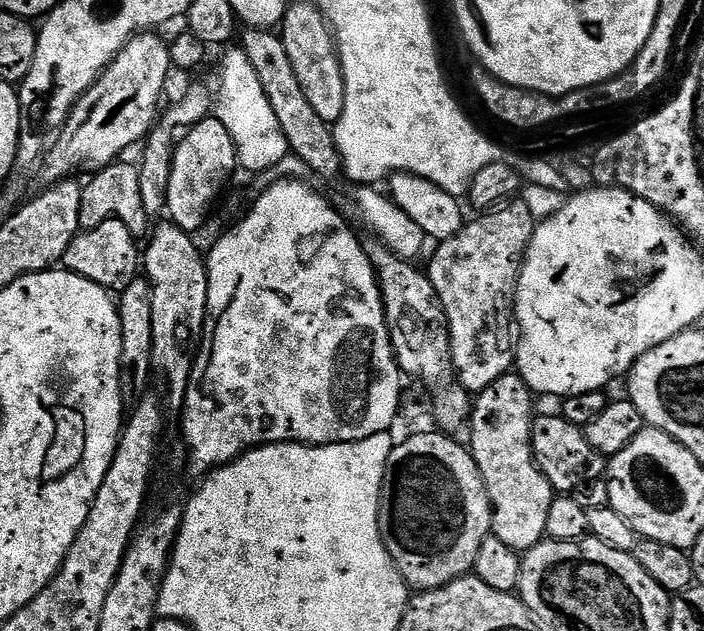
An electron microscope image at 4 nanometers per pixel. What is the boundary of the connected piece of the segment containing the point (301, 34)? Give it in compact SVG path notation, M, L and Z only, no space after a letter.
M289 3L278 35L284 41L290 66L294 66L294 74L298 76L298 82L310 106L314 106L314 114L318 114L318 118L326 122L337 120L344 105L345 81L340 74L340 59L336 55L332 33L315 3Z

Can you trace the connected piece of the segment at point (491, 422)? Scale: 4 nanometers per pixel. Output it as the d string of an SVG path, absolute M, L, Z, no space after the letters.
M507 372L477 393L470 408L470 451L488 492L490 532L517 550L533 548L545 539L546 514L554 499L550 482L532 457L532 399L519 373Z

